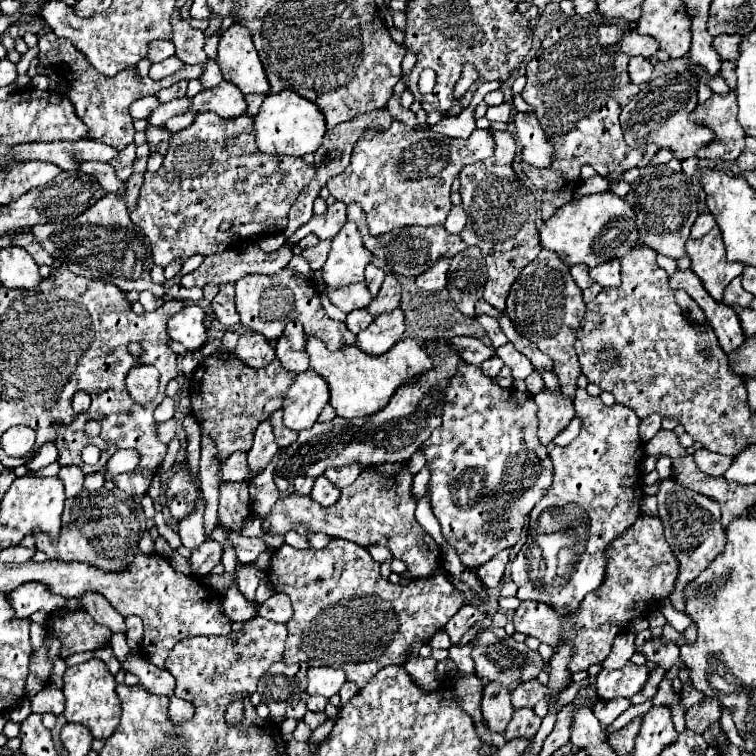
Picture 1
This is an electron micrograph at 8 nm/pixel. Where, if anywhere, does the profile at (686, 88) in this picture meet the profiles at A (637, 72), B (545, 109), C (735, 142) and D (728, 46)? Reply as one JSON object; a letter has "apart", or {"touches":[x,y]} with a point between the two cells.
{"A":{"touches":[650,77]},"B":{"touches":[620,122]},"C":{"touches":[710,128]},"D":"apart"}

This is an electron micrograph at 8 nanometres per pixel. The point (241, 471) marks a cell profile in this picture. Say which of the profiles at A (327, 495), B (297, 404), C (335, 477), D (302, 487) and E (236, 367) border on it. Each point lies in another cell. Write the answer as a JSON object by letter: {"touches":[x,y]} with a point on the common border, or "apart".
{"A":"apart","B":"apart","C":"apart","D":"apart","E":{"touches":[233,453]}}

